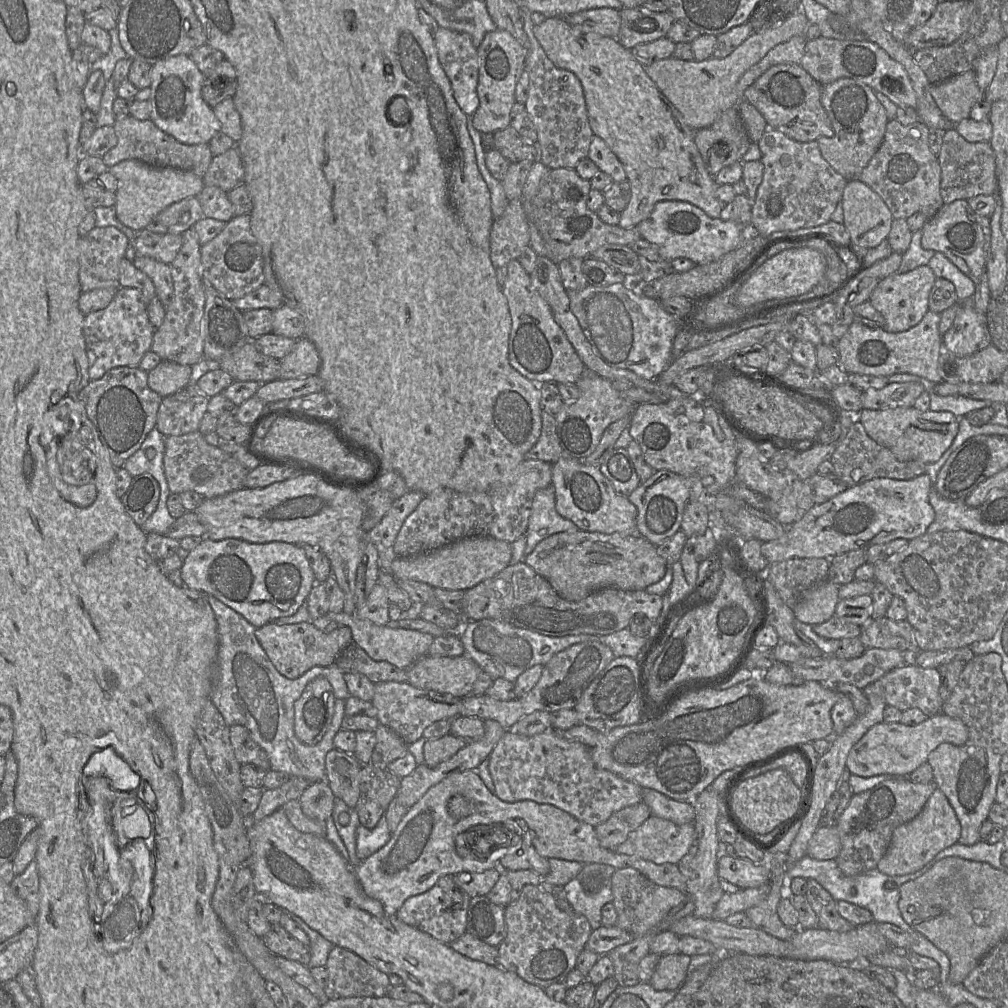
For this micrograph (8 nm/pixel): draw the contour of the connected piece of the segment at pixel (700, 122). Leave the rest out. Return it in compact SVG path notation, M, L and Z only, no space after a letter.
M798 11L787 16L776 26L754 32L727 57L713 56L703 61L685 61L672 56L644 66L645 72L681 113L685 123L697 131L709 127L724 111L745 100L738 94L738 83L743 75L758 64L775 46L797 35L806 36L808 23L805 13Z

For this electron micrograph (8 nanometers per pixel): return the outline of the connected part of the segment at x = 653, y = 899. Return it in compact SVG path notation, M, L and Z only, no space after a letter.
M632 867L616 869L611 878L611 886L612 903L617 912L616 926L630 933L633 938L644 936L656 927L673 907L686 898L686 894L680 890L659 886Z

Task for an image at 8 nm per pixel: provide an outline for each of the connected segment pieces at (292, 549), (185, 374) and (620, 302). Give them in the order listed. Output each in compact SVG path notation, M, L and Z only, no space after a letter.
M228 538L223 540L202 539L201 543L193 550L189 551L186 558L182 562L180 568L181 579L186 586L192 590L198 590L205 594L210 594L220 600L222 603L242 615L255 628L259 628L267 623L272 622L281 617L288 617L294 615L303 602L307 599L313 586L316 584L314 573L305 556L304 550L301 546L286 543L286 542L269 542L269 543L250 543L240 539Z
M162 360L154 369L148 371L148 386L162 398L172 395L190 382L191 366Z
M640 274L625 275L622 284L588 284L582 290L567 291L567 294L570 309L597 357L611 367L655 380L672 362L672 346L682 319L668 313L658 300L642 295L642 286Z

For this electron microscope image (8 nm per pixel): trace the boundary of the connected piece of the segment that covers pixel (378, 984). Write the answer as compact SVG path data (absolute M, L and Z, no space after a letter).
M339 946L330 951L325 967L328 981L324 992L328 999L382 997L392 987L387 974Z

